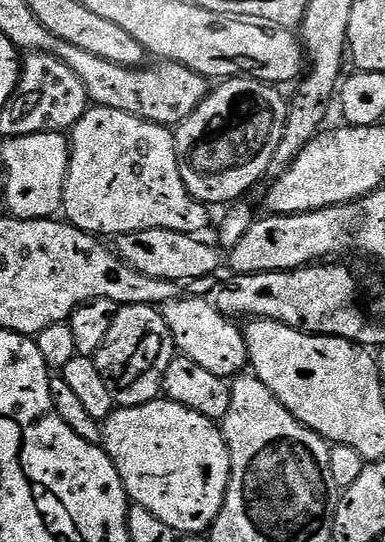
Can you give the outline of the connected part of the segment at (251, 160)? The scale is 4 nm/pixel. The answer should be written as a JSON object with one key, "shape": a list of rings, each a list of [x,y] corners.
{"shape":[[[229,78],[218,84],[221,85],[218,88],[216,85],[205,100],[199,102],[195,111],[175,129],[177,161],[183,186],[206,206],[240,201],[248,188],[260,182],[261,175],[273,168],[275,150],[279,150],[285,120],[289,117],[289,104],[281,97],[280,87],[248,78]]]}

